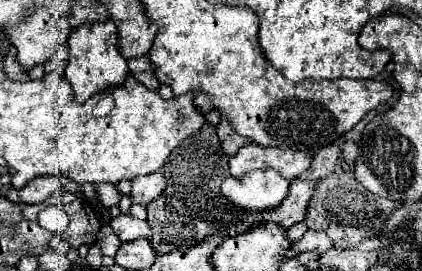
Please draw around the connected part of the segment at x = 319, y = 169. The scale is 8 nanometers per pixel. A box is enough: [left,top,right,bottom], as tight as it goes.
[300,146,340,180]

